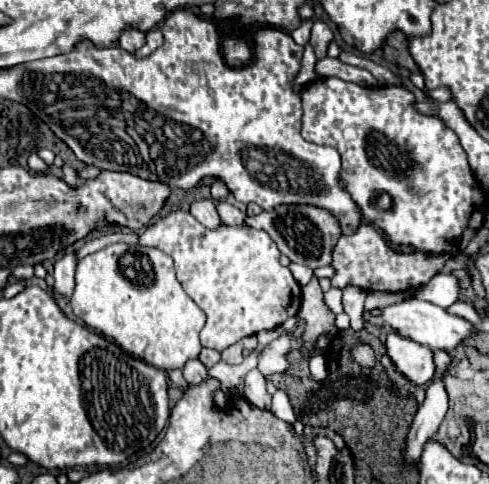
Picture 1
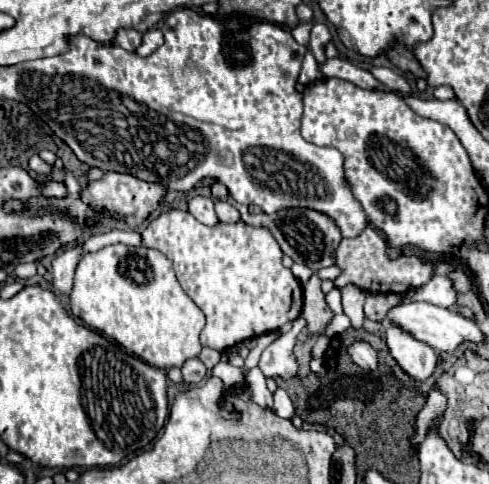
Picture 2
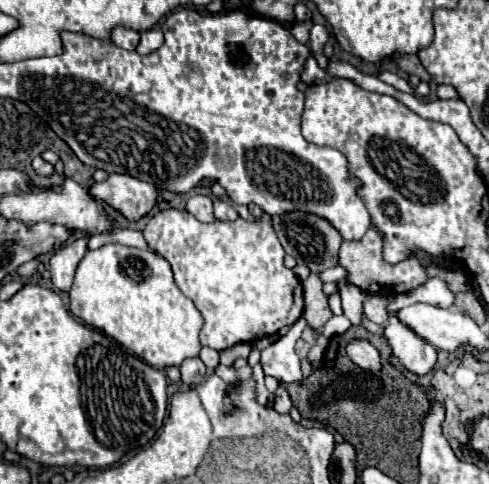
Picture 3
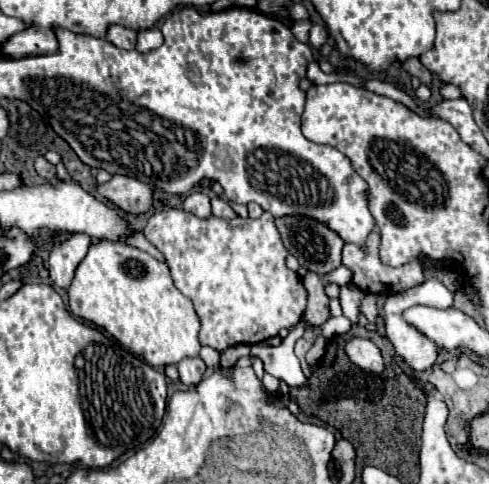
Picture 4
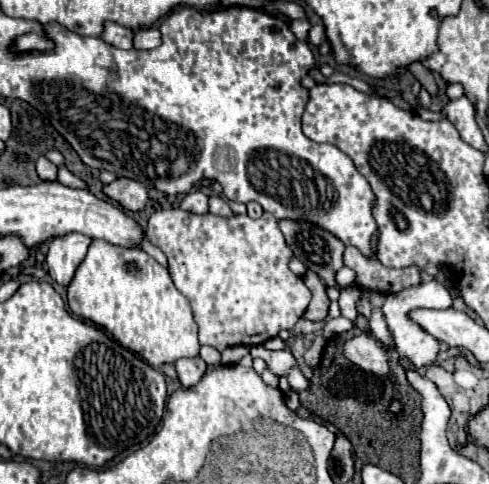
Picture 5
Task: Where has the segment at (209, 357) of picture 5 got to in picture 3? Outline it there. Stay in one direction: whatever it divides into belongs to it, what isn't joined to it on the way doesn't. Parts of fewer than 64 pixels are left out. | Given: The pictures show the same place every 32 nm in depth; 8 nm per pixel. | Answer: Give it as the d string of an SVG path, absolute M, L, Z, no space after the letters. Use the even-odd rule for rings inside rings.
M202 348L200 352L200 360L206 364L206 368L212 372L216 366L218 366L218 352L214 348Z

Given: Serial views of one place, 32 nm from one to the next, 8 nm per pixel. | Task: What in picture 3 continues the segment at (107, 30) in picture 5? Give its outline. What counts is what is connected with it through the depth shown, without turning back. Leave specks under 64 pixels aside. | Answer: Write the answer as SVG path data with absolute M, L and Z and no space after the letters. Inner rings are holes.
M118 26L118 28L112 30L110 40L112 40L116 46L124 48L124 50L136 50L136 46L140 44L140 34L138 34L136 30L128 30L128 28L120 28L120 26Z

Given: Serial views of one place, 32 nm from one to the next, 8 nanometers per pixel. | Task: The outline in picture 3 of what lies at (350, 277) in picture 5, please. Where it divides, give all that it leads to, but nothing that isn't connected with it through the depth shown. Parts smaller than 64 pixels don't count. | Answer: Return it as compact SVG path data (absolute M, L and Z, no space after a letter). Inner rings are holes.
M334 266L334 268L322 270L318 276L320 276L324 282L340 282L340 280L346 276L346 272L344 272L344 268L340 268L340 266Z

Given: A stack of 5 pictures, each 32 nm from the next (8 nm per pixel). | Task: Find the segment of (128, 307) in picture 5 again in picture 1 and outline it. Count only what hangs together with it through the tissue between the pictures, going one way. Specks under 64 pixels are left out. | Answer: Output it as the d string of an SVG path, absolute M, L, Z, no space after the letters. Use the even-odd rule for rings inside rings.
M118 242L88 254L76 266L76 288L70 304L88 328L166 372L184 368L202 350L198 334L206 322L204 310L184 292L174 276L172 258L158 248Z

